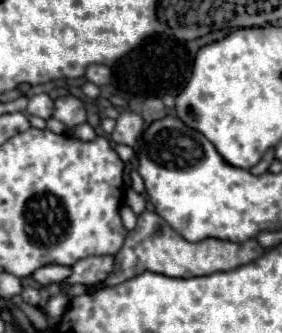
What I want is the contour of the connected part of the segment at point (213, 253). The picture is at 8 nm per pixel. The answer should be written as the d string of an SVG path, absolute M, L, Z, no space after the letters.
M143 212L137 220L137 226L127 234L121 252L117 252L115 268L109 274L109 278L105 280L105 284L107 286L121 284L145 270L173 276L173 278L209 276L215 272L225 272L225 270L233 270L237 266L249 264L249 262L257 260L261 254L263 254L263 248L259 246L259 242L255 238L247 240L243 244L227 242L227 240L187 242L173 228L169 228L169 224L165 224L165 220L161 220L161 216L157 216L155 212Z

